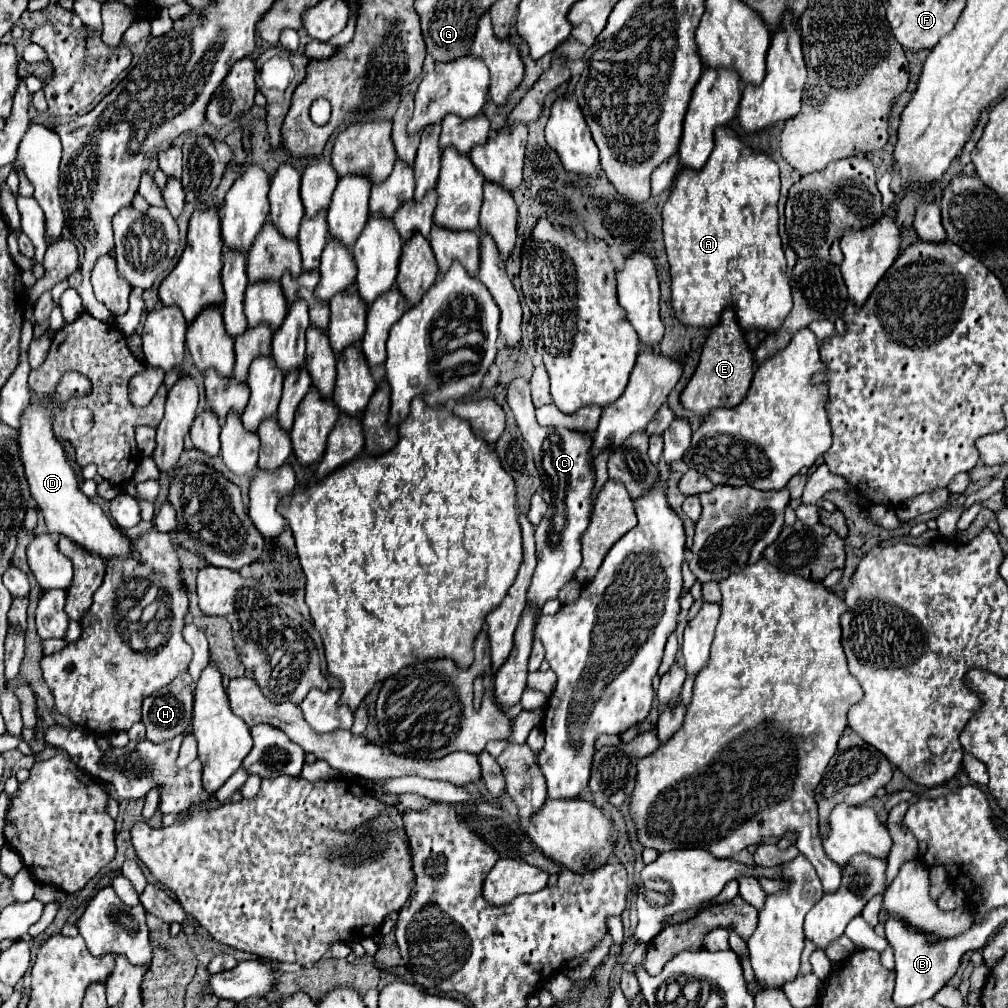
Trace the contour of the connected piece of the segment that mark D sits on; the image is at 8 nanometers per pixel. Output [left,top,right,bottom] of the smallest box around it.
[19,373,131,559]

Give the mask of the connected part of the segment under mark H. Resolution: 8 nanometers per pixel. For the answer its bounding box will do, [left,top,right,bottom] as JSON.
[143,671,193,743]

